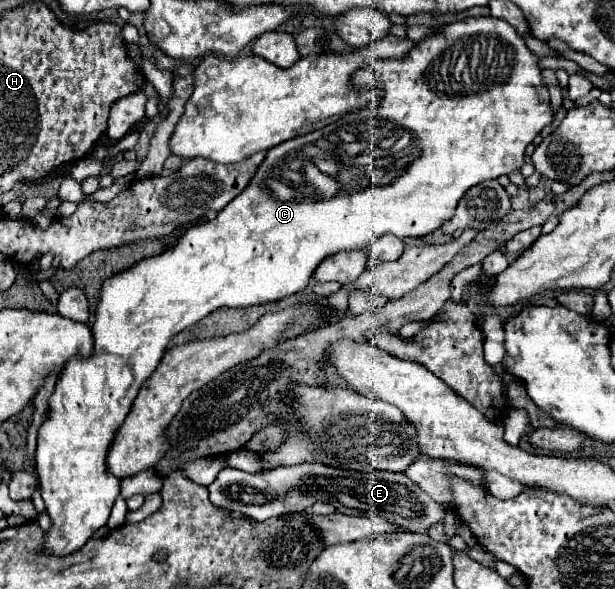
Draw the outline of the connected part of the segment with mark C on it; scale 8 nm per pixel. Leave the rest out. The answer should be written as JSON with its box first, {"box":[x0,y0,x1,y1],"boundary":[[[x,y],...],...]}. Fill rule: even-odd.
{"box":[35,16,553,556],"boundary":[[[487,16],[487,18],[467,18],[467,20],[461,20],[461,22],[453,22],[453,24],[449,24],[449,26],[443,26],[443,28],[439,28],[439,34],[435,34],[435,36],[431,36],[431,38],[427,38],[427,40],[423,40],[423,42],[419,42],[419,44],[417,44],[417,46],[415,46],[415,48],[413,48],[413,52],[411,52],[411,54],[409,54],[409,56],[405,56],[405,58],[401,58],[401,60],[397,60],[397,64],[399,64],[399,68],[397,68],[397,70],[395,70],[395,72],[393,72],[393,74],[389,74],[389,76],[387,76],[387,88],[385,88],[385,92],[383,92],[383,98],[381,98],[381,100],[379,100],[379,104],[377,104],[377,102],[371,102],[371,104],[369,104],[369,106],[367,106],[367,108],[361,108],[361,110],[357,110],[357,112],[351,112],[351,114],[345,114],[345,116],[343,116],[343,118],[339,118],[339,120],[335,120],[335,122],[333,122],[333,124],[327,124],[327,126],[323,126],[323,128],[319,128],[319,130],[315,130],[315,132],[317,132],[317,140],[315,140],[315,142],[313,142],[313,132],[311,132],[311,134],[307,134],[307,136],[299,136],[299,138],[293,138],[293,140],[287,140],[287,142],[283,142],[283,144],[279,144],[279,146],[275,146],[275,148],[271,148],[271,150],[269,150],[269,152],[267,152],[267,156],[265,156],[265,160],[263,160],[263,162],[261,162],[261,166],[259,166],[259,168],[257,168],[257,172],[255,172],[255,176],[253,176],[253,178],[251,178],[251,182],[249,182],[249,184],[247,184],[247,188],[245,188],[245,190],[243,190],[243,192],[241,192],[241,194],[239,194],[239,196],[237,196],[237,198],[235,198],[235,200],[231,200],[231,202],[229,202],[229,204],[227,204],[227,206],[225,206],[225,208],[223,208],[223,210],[221,210],[221,212],[219,212],[219,214],[217,214],[217,216],[215,216],[215,218],[213,218],[213,220],[211,220],[211,222],[205,222],[205,224],[199,224],[199,226],[191,226],[191,228],[189,228],[189,230],[187,230],[187,232],[185,232],[185,234],[183,234],[183,236],[181,236],[181,240],[179,240],[179,242],[177,242],[177,246],[175,246],[175,248],[171,248],[171,250],[165,250],[165,252],[163,252],[163,254],[159,254],[159,256],[153,256],[153,258],[145,258],[145,260],[141,260],[141,262],[137,262],[137,264],[135,264],[135,266],[133,266],[133,268],[129,268],[129,270],[125,270],[125,272],[119,272],[119,274],[117,274],[117,276],[111,276],[111,278],[109,278],[109,280],[107,280],[107,282],[105,282],[105,284],[103,284],[103,290],[101,290],[101,300],[99,300],[99,306],[97,306],[97,312],[95,312],[95,322],[93,322],[93,324],[91,324],[91,330],[93,330],[93,338],[95,338],[95,348],[93,348],[93,356],[89,356],[89,360],[79,360],[79,356],[77,356],[77,360],[69,360],[69,364],[67,364],[67,366],[65,366],[65,372],[63,372],[63,374],[61,374],[61,378],[59,378],[59,382],[57,382],[57,386],[55,386],[55,392],[53,392],[53,396],[51,396],[51,398],[49,398],[49,406],[51,406],[51,414],[49,414],[49,418],[47,418],[47,420],[45,420],[45,422],[43,422],[43,426],[41,426],[41,428],[39,428],[39,436],[37,436],[37,452],[35,452],[35,460],[37,460],[37,464],[35,464],[35,470],[37,470],[37,476],[39,476],[39,484],[41,484],[41,496],[43,496],[43,500],[45,500],[45,506],[47,506],[47,512],[49,512],[49,516],[51,516],[51,520],[53,520],[53,528],[51,528],[51,530],[49,530],[49,532],[47,532],[47,538],[45,538],[45,552],[53,552],[53,554],[57,554],[57,556],[63,556],[63,554],[69,554],[69,552],[75,552],[75,550],[77,550],[77,548],[79,548],[79,546],[83,546],[83,544],[85,544],[85,542],[87,542],[87,540],[89,540],[89,538],[91,538],[91,534],[93,534],[93,532],[95,532],[95,530],[97,530],[97,528],[101,528],[101,526],[105,526],[105,524],[107,524],[107,518],[109,518],[109,514],[111,514],[111,508],[113,508],[113,502],[115,502],[115,498],[117,498],[117,496],[119,496],[119,478],[115,478],[115,476],[113,476],[113,474],[109,474],[109,472],[107,472],[107,466],[105,466],[105,456],[107,456],[107,450],[109,450],[109,444],[111,444],[111,440],[113,440],[113,436],[115,436],[115,432],[117,432],[117,428],[119,428],[119,426],[121,426],[121,424],[123,424],[123,420],[125,420],[125,416],[127,416],[127,414],[129,414],[129,408],[131,408],[131,404],[133,404],[133,400],[135,400],[135,396],[137,396],[137,392],[139,392],[139,388],[141,388],[141,384],[143,384],[143,382],[145,382],[145,380],[147,380],[147,378],[149,378],[149,376],[151,376],[151,372],[153,372],[153,370],[155,370],[155,368],[157,368],[157,364],[159,364],[159,360],[161,360],[161,358],[163,358],[163,352],[165,352],[165,346],[167,346],[167,344],[169,344],[169,340],[171,340],[171,336],[175,336],[175,334],[177,334],[177,332],[181,332],[181,330],[185,330],[185,328],[187,328],[187,326],[191,326],[191,324],[195,324],[195,322],[199,322],[199,320],[201,320],[201,318],[205,318],[205,316],[207,316],[207,314],[211,314],[211,312],[213,312],[213,310],[217,310],[217,308],[247,308],[247,306],[255,306],[255,304],[265,304],[265,302],[275,302],[275,300],[281,300],[281,298],[287,298],[287,296],[291,296],[291,294],[297,294],[297,292],[303,292],[303,290],[305,290],[305,288],[307,288],[307,284],[309,284],[309,278],[311,278],[311,276],[313,276],[313,272],[315,272],[315,270],[317,270],[317,266],[319,266],[319,264],[321,264],[321,262],[323,262],[323,260],[325,260],[325,258],[329,258],[329,256],[333,256],[333,254],[337,254],[337,252],[347,252],[347,250],[361,250],[361,248],[369,248],[369,244],[373,244],[373,242],[375,242],[375,240],[379,240],[379,238],[381,238],[381,236],[383,236],[383,234],[395,234],[395,236],[397,236],[397,238],[401,238],[401,240],[405,240],[405,238],[421,238],[421,236],[427,236],[427,234],[431,234],[431,232],[435,232],[435,230],[437,230],[437,228],[439,228],[439,226],[441,226],[441,224],[443,224],[443,222],[447,222],[447,220],[449,220],[449,218],[451,218],[451,216],[453,216],[453,212],[455,212],[455,206],[457,206],[457,202],[459,202],[459,200],[461,200],[461,198],[463,198],[463,194],[465,194],[465,192],[467,192],[467,190],[469,190],[469,188],[471,188],[471,186],[475,186],[475,184],[479,184],[479,182],[481,182],[481,180],[491,180],[491,178],[499,178],[499,176],[501,176],[501,174],[511,174],[511,172],[515,172],[515,170],[519,170],[519,168],[521,168],[521,164],[523,164],[523,158],[525,158],[525,148],[527,148],[527,144],[529,144],[529,142],[533,142],[533,138],[535,138],[535,136],[537,136],[537,134],[539,134],[539,132],[541,132],[541,130],[543,130],[543,128],[545,128],[545,126],[547,126],[547,124],[551,124],[551,120],[553,120],[553,112],[551,112],[551,104],[549,104],[549,92],[547,92],[547,88],[545,88],[545,84],[543,84],[543,78],[541,78],[541,68],[539,68],[539,64],[537,64],[537,56],[535,56],[535,54],[533,54],[533,52],[531,52],[531,50],[529,50],[529,48],[527,48],[527,46],[525,46],[525,42],[523,42],[523,38],[521,38],[521,36],[517,36],[517,32],[515,32],[515,30],[513,30],[513,26],[511,26],[511,24],[507,24],[507,22],[505,22],[505,20],[497,20],[497,18],[491,18],[491,16]],[[305,146],[307,146],[307,148],[313,148],[313,150],[315,150],[315,156],[317,156],[317,158],[319,158],[319,160],[333,160],[333,162],[337,162],[337,164],[339,164],[339,170],[337,170],[337,172],[335,172],[335,174],[333,174],[333,176],[327,176],[327,174],[323,174],[323,172],[321,172],[321,170],[319,170],[319,168],[317,168],[317,166],[315,166],[315,164],[313,164],[313,160],[309,160],[309,158],[305,158],[305,154],[303,154],[303,148],[305,148]]]}

